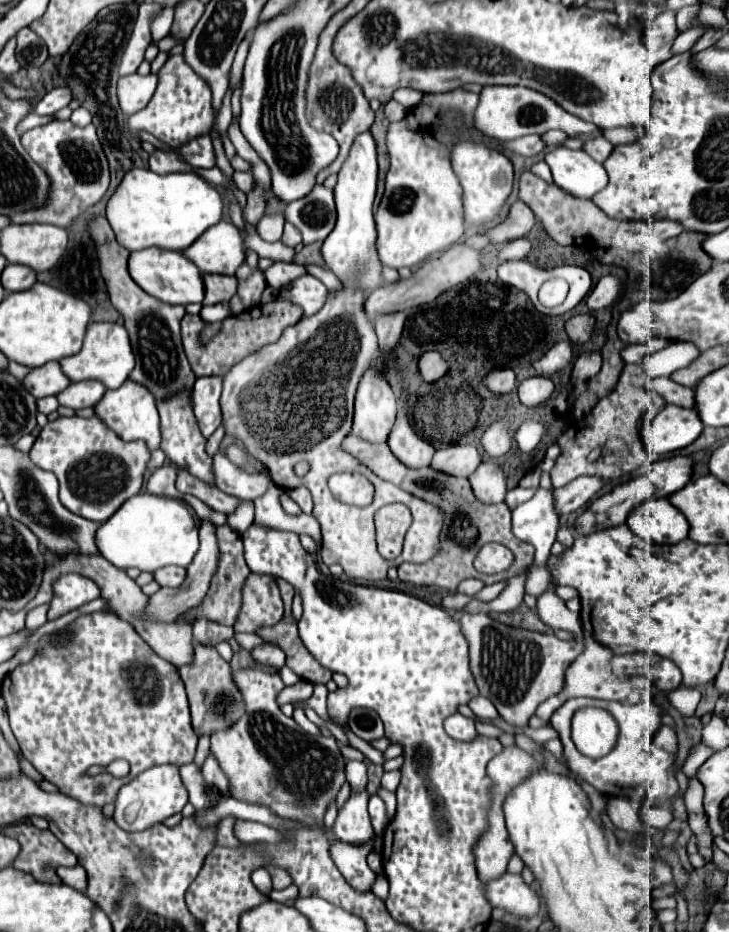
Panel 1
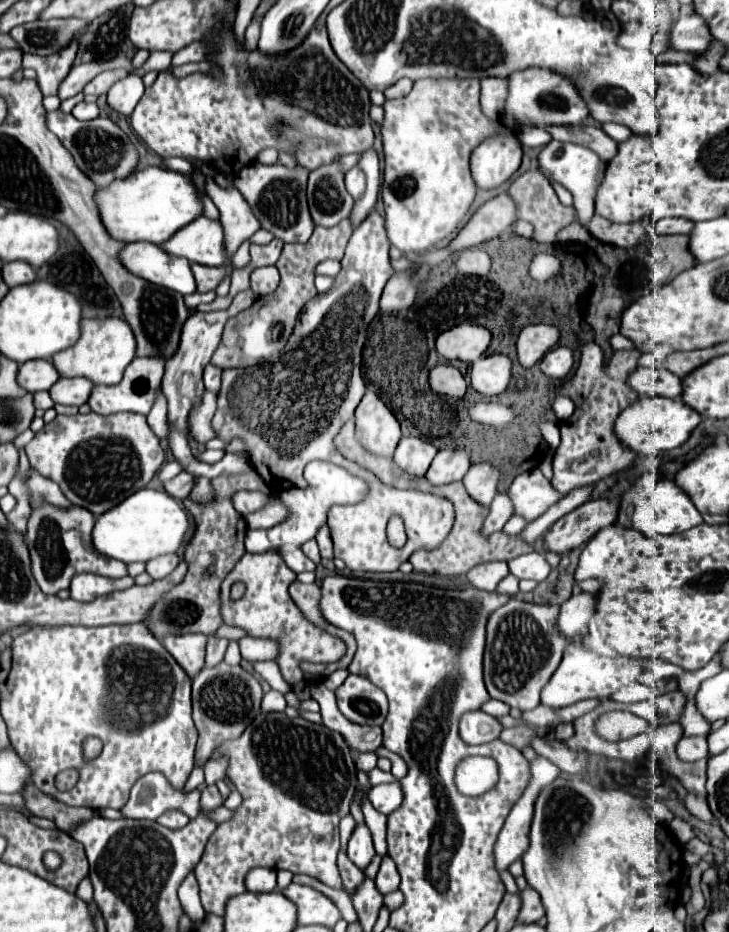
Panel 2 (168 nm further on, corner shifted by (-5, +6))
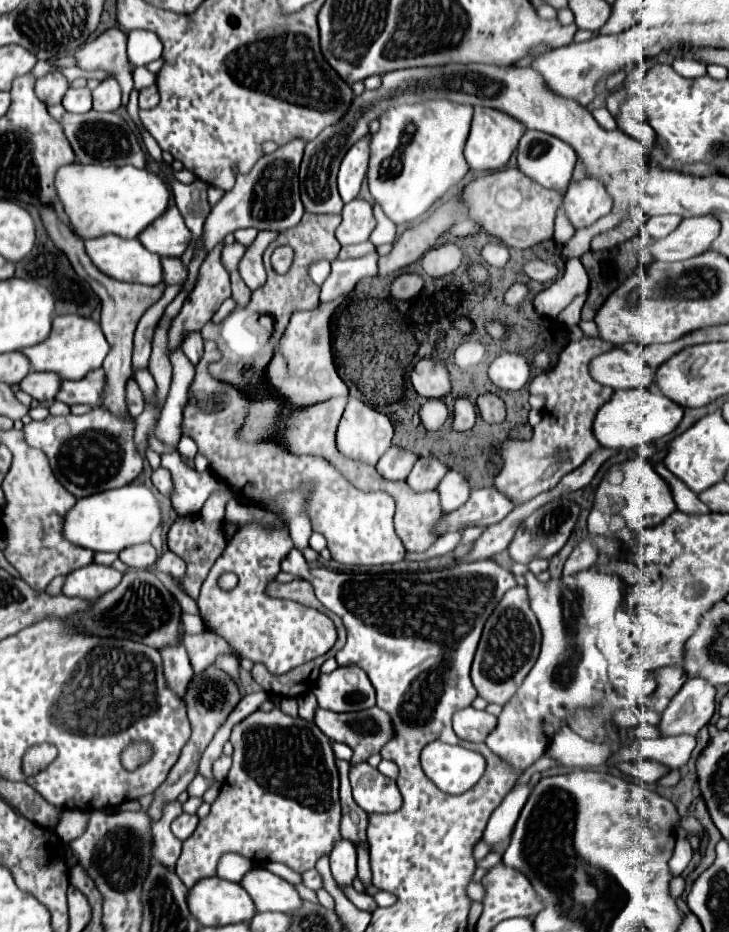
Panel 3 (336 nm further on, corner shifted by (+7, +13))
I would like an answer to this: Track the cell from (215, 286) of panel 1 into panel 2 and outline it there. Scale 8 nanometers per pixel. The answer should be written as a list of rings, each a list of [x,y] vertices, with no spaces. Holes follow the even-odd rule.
[[[194,263],[192,265],[192,273],[194,273],[194,279],[198,283],[198,293],[214,291],[224,277],[232,275],[232,271],[234,271],[232,265],[226,265],[226,267],[206,267],[206,265]]]

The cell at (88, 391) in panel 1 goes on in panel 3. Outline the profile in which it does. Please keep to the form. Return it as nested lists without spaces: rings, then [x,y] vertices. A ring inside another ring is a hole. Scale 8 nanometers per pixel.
[[[30,372],[18,386],[38,402],[52,402],[60,390],[60,376],[54,372]]]

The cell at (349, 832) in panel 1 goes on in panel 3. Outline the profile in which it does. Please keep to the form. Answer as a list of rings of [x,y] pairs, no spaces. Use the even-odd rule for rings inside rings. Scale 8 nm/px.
[[[340,840],[330,854],[332,878],[340,888],[352,886],[356,878],[356,846],[348,840]]]

